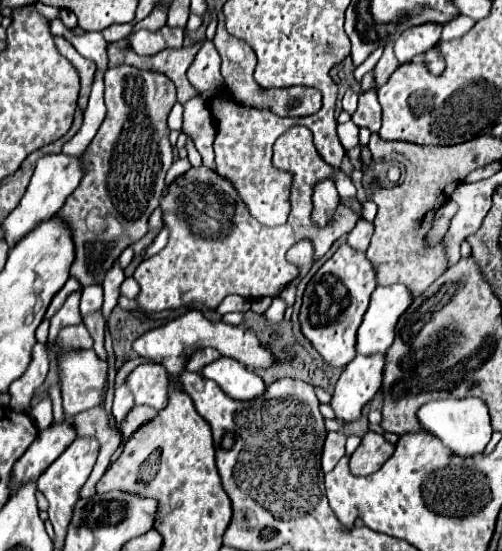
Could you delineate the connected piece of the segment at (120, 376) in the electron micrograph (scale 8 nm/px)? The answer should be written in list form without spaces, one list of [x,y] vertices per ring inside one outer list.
[[[134,358],[127,361],[117,372],[116,378],[115,378],[115,386],[114,388],[118,388],[123,382],[126,376],[129,374],[129,371],[132,371],[136,366],[138,366],[141,363],[147,363],[151,362],[154,363],[154,361],[148,359],[148,358]]]

